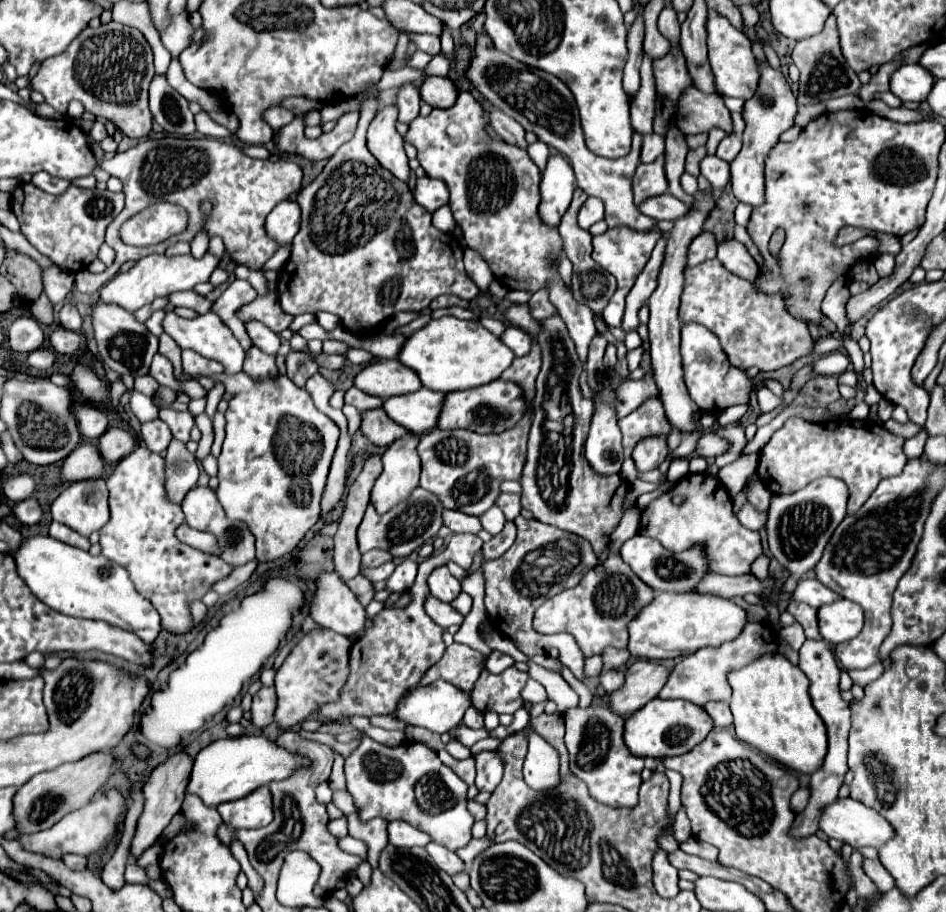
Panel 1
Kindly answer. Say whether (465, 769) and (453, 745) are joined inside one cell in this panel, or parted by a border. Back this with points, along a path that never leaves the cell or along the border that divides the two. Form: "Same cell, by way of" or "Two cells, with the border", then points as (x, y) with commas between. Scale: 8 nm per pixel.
Two cells, with the border (443, 749), (445, 749), (450, 755), (452, 755), (452, 757), (455, 757), (460, 761), (469, 759), (469, 757), (473, 756)

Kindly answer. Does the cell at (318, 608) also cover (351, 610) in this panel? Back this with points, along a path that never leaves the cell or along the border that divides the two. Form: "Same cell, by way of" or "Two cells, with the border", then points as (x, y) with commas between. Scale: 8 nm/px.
Same cell, by way of (335, 614)

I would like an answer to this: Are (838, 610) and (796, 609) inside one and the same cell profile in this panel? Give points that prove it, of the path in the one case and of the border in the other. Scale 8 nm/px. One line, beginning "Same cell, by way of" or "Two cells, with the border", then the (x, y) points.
Two cells, with the border (817, 609), (818, 628), (822, 640)

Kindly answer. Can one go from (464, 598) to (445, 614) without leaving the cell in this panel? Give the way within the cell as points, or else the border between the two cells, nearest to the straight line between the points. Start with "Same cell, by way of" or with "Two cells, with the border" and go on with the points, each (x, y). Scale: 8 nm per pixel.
Two cells, with the border (450, 604), (449, 605), (451, 605), (451, 607), (453, 607), (453, 609), (455, 609), (457, 613), (461, 615), (461, 617), (463, 617), (463, 621)

